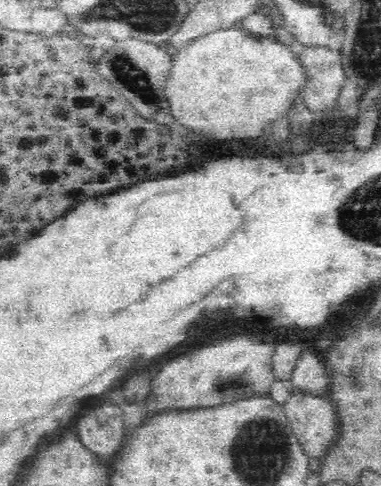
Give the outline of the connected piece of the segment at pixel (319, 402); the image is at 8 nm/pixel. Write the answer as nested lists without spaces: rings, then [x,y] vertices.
[[[295,388],[283,405],[287,420],[306,454],[322,459],[337,436],[338,417],[333,402],[328,396],[304,394]]]

